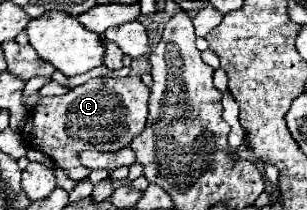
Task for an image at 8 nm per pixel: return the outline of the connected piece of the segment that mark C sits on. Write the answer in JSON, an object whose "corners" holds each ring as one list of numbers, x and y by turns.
{"corners":[[91,78,87,84,69,90,63,96,43,98,29,114,21,136,27,146,43,150,55,164,69,172,73,180,83,180,89,170,79,162,77,154,83,150,117,152,131,144,143,132,147,122,149,86,141,78]]}

